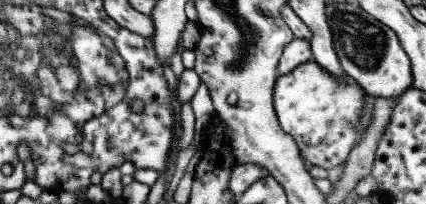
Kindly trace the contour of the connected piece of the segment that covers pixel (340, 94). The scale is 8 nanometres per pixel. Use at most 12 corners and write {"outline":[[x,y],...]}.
{"outline":[[313,60],[273,102],[305,163],[329,171],[358,144],[368,95]]}

